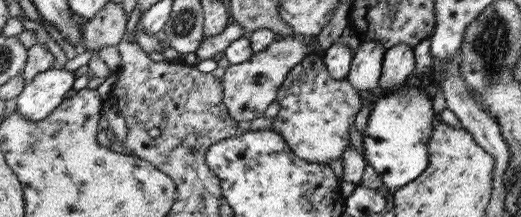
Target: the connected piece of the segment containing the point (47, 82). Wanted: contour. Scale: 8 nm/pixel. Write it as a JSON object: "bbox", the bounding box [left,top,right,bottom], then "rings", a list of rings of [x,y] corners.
{"bbox":[16,65,75,122],"rings":[[[56,65],[35,74],[16,96],[16,112],[29,122],[44,122],[65,100],[64,95],[72,89],[75,77],[75,73]]]}

